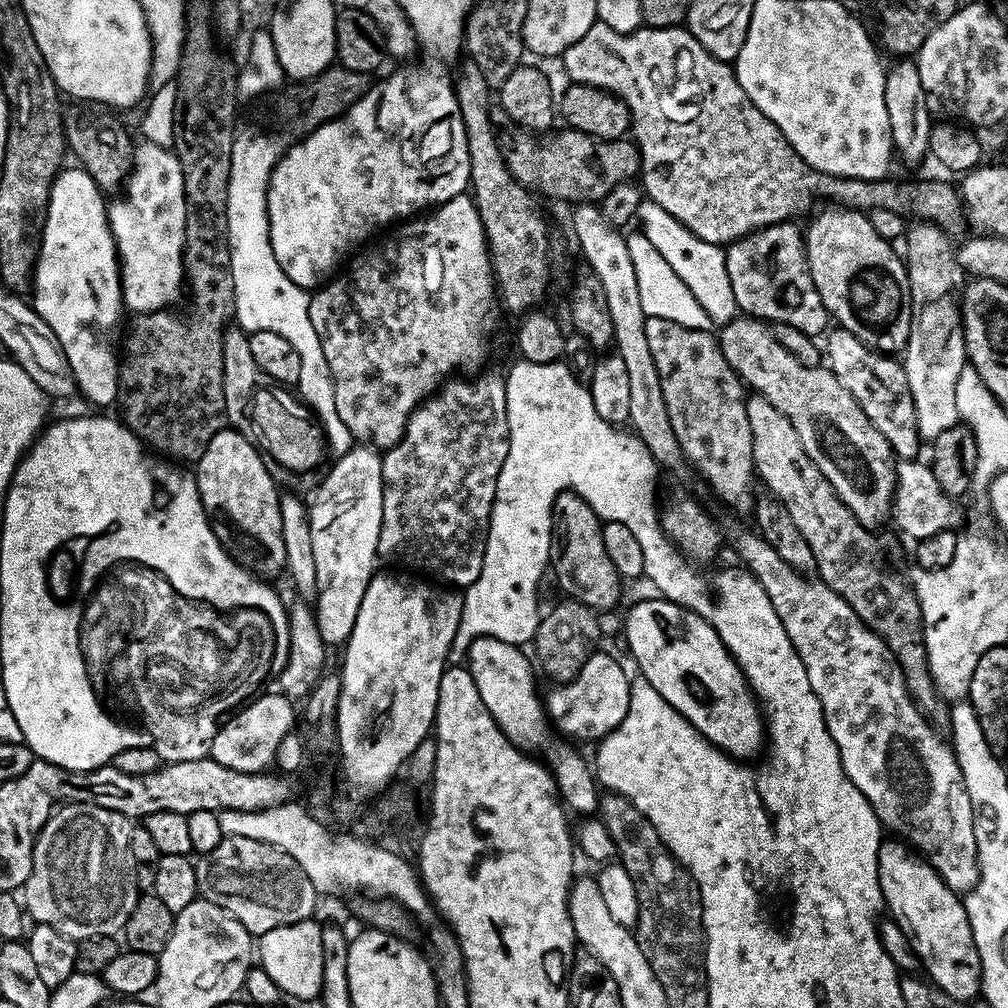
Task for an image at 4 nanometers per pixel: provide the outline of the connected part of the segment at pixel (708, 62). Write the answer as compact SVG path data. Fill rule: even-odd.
M597 22L562 53L563 60L564 72L571 83L589 84L612 92L628 107L632 115L630 136L640 150L638 180L643 195L706 242L721 246L733 244L759 228L783 224L803 212L811 213L815 200L828 200L824 202L865 214L872 210L894 210L894 214L911 218L921 212L924 215L921 217L935 222L949 234L965 227L966 213L959 191L944 180L928 180L912 186L893 178L859 180L814 170L796 153L794 146L790 146L782 130L750 102L746 90L738 86L733 65L714 58L687 27L641 26L637 32L618 34L618 30L610 30L610 26Z

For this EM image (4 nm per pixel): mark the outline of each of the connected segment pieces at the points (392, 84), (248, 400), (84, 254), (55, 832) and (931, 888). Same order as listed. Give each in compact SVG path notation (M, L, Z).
M404 68L401 72L390 73L385 80L380 80L377 84L375 81L369 87L368 92L362 98L358 98L358 102L354 102L354 106L350 106L350 110L346 110L337 120L331 120L323 124L321 128L315 128L309 136L297 139L293 144L296 145L289 152L287 149L281 155L280 161L276 163L270 174L266 206L268 207L268 225L270 226L270 246L274 250L274 258L278 258L278 266L282 266L286 278L290 278L290 282L294 282L305 290L319 289L325 282L333 279L337 269L361 245L371 241L373 239L371 236L379 228L385 227L384 229L387 229L397 222L407 221L425 210L431 210L445 204L450 198L463 196L470 184L470 150L466 146L466 130L462 122L462 114L458 108L456 90L451 79L443 80L436 72L415 72L412 68Z
M239 326L224 329L222 338L222 390L227 423L246 438L273 465L288 472L308 472L324 460L324 430L310 415L307 404L292 396L287 387L270 379L254 362L249 333Z
M65 166L60 169L59 174L54 178L52 189L50 190L50 198L48 199L48 213L44 219L44 232L40 236L40 253L36 255L36 267L32 274L32 283L30 285L30 303L32 309L40 315L42 322L46 322L46 326L50 326L50 330L54 330L54 338L58 338L58 342L62 346L62 350L66 354L66 362L70 362L70 370L76 379L76 387L79 395L85 396L92 404L97 404L97 409L104 410L107 404L115 405L120 394L120 361L122 359L122 328L120 332L120 315L125 315L124 295L120 289L120 257L116 250L116 239L112 237L112 231L108 225L108 204L106 203L105 193L94 182L94 178L90 178L90 174L86 174L86 170L79 166Z
M61 803L36 836L30 878L22 889L22 907L25 913L31 919L33 916L36 924L50 926L58 930L58 934L77 942L91 936L116 936L142 895L141 885L136 882L138 865L130 854L130 834L133 827L133 821L129 817L97 804Z
M888 839L878 850L878 878L887 911L892 911L889 912L891 919L902 926L927 979L939 991L941 988L952 1000L971 1002L977 999L982 992L980 959L963 899L953 888L946 886L944 879L919 852L899 839Z

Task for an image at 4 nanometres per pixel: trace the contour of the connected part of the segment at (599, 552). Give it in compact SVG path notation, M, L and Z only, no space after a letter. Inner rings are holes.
M571 490L560 493L552 504L552 531L555 544L554 559L550 568L553 573L556 571L556 580L564 591L563 595L593 610L614 607L620 600L622 577L618 574L618 570L614 570L614 562L610 562L606 554L606 545L602 542L602 521L590 506L590 502L586 502L586 498Z

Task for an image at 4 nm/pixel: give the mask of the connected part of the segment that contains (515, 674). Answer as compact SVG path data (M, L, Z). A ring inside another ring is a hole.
M478 637L470 642L468 648L466 667L470 678L474 678L474 686L478 686L478 694L482 698L482 706L490 710L502 734L506 734L510 743L529 754L544 751L543 763L556 780L561 801L573 813L581 812L581 817L591 817L598 808L598 781L593 773L593 765L587 759L584 761L584 756L578 749L571 748L576 746L563 739L552 740L553 729L546 715L546 704L542 699L542 692L540 696L536 689L536 676L532 673L533 661L530 656L528 661L524 650L519 644Z

